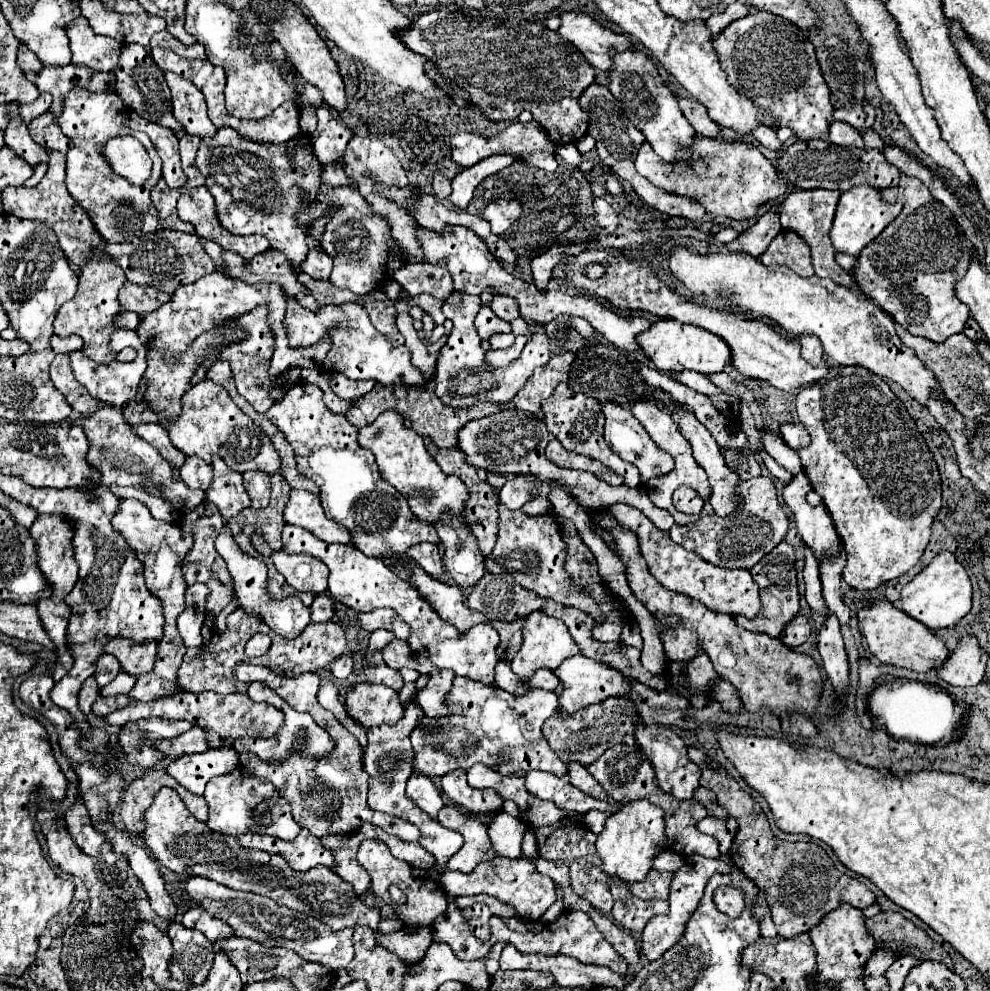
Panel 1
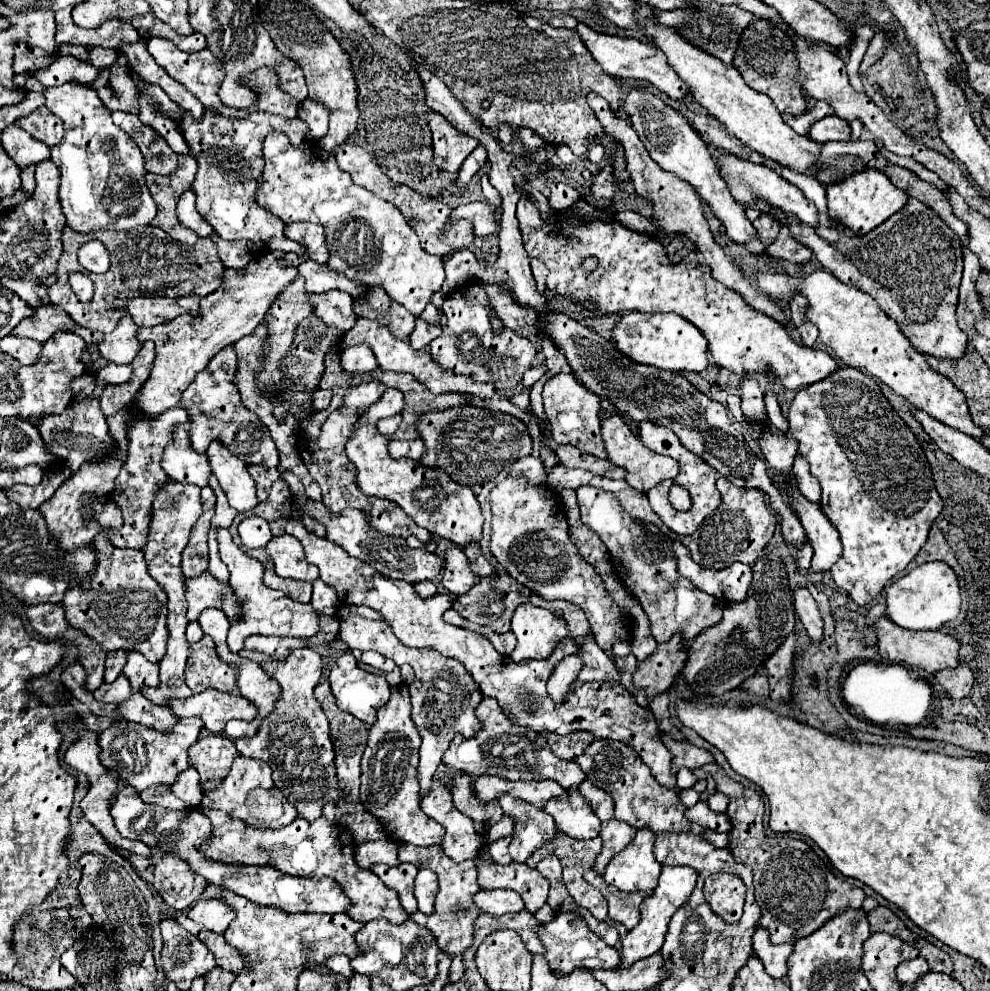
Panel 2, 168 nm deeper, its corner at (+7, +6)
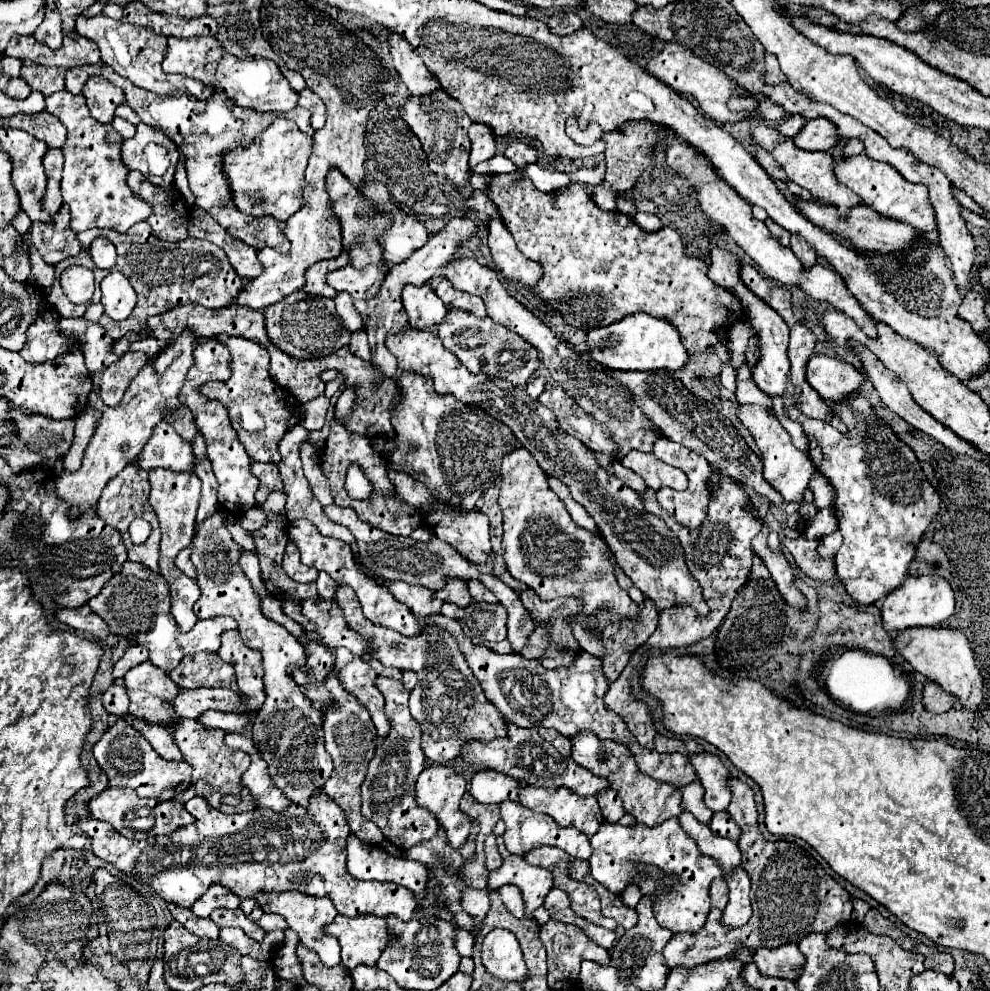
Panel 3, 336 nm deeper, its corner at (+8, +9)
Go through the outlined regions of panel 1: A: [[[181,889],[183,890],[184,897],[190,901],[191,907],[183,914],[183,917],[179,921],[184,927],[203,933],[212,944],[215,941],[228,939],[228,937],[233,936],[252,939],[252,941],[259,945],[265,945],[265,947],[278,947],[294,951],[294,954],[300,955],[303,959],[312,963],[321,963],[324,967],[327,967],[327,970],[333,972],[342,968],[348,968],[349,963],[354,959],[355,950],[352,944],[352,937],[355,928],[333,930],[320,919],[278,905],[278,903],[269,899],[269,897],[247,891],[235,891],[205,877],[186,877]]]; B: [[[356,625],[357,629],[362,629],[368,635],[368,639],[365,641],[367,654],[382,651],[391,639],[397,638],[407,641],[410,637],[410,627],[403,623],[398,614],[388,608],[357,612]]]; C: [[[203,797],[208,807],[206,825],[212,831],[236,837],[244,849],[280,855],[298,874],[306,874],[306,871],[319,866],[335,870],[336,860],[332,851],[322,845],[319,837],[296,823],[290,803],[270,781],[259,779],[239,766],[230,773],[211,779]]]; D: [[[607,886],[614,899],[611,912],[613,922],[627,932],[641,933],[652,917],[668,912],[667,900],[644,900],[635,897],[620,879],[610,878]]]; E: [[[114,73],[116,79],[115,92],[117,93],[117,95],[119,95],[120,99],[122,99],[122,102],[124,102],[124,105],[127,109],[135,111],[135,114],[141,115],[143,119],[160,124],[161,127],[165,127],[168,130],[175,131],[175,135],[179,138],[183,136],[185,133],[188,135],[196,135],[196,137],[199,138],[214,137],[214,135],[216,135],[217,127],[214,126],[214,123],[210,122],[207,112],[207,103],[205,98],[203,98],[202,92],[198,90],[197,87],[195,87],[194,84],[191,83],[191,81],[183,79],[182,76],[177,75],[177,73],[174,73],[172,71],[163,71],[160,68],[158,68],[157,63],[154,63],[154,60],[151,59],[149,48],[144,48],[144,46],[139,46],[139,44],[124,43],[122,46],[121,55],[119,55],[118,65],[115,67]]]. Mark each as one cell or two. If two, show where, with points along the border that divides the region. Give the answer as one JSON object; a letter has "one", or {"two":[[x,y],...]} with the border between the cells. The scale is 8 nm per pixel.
{"A":{"two":[[191,905],[201,905],[218,918],[221,918],[231,929],[233,935]]},"B":{"two":[[368,635],[374,630],[384,629],[388,630],[394,637]]},"C":{"two":[[301,828],[298,834],[291,840],[284,840],[270,834],[248,831],[237,838]]},"D":"one","E":{"two":[[163,71],[163,79],[170,92],[173,116],[185,132]]}}

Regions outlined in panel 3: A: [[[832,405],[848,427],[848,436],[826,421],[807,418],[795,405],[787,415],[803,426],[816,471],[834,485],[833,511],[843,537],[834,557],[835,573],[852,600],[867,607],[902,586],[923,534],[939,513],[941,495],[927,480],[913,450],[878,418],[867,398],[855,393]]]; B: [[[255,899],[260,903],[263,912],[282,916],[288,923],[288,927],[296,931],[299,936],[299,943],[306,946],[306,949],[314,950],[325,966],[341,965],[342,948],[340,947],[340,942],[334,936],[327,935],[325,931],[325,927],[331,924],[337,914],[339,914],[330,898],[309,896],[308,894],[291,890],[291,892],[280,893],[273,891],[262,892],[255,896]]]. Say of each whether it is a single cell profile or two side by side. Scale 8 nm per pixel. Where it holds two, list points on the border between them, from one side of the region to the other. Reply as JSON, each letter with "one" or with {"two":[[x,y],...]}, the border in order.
{"A":"one","B":"one"}

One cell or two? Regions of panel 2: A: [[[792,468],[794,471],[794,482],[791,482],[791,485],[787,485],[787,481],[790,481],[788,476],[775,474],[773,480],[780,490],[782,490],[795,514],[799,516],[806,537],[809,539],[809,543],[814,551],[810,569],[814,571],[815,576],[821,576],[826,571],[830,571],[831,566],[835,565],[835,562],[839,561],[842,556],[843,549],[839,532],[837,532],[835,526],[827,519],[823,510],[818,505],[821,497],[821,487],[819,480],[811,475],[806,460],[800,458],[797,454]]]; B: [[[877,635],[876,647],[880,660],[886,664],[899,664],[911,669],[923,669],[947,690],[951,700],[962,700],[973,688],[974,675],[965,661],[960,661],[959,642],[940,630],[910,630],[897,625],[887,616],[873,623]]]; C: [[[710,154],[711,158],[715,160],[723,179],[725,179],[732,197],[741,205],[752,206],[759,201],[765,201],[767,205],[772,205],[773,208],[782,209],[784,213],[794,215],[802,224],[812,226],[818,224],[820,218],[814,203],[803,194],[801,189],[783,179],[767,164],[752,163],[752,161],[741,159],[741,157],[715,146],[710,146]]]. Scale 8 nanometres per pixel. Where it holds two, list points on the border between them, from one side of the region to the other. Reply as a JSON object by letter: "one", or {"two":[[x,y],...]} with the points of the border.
{"A":{"two":[[794,481],[798,490],[808,500],[817,504]]},"B":{"two":[[959,659],[952,668],[942,668],[931,675]]},"C":"one"}

